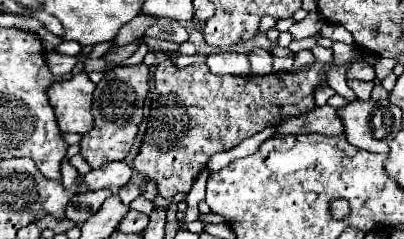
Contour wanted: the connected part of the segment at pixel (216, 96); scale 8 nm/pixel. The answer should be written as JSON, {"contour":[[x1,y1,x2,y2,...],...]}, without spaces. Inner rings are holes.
{"contour":[[169,58,157,64,155,68,155,88,153,88,153,100,151,100,151,114,147,120,147,130,139,148,139,154,133,160,133,170,149,178,155,186,159,196,171,200,175,194,187,194,199,176,199,172,207,166,209,158,215,152,231,150,243,140,251,138,253,134,261,132,265,126,273,124,277,118,285,114,303,114,305,110,311,110,315,106,313,102,313,90,317,86,327,84,327,74,333,68,331,64,313,62,311,66,299,70,299,72,273,72,267,76,231,76,231,74,213,74,207,64,191,64,183,70,179,70]]}

